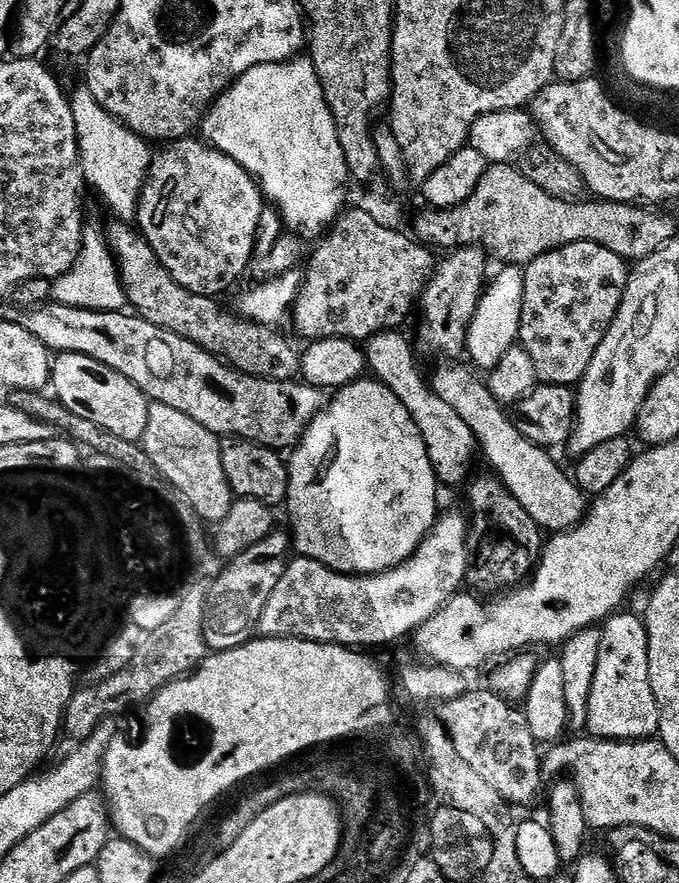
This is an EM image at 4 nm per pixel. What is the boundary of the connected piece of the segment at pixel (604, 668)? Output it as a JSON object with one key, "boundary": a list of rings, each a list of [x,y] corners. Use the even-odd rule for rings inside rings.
{"boundary":[[[623,612],[609,616],[600,628],[600,649],[588,694],[586,728],[593,737],[602,740],[647,740],[659,730],[658,706],[647,674],[647,630],[639,615]]]}

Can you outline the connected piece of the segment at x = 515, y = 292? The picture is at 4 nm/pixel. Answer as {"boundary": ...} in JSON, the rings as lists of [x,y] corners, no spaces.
{"boundary":[[[504,266],[501,272],[491,277],[477,302],[476,312],[468,323],[466,353],[477,364],[477,369],[492,370],[504,353],[517,343],[520,334],[520,315],[522,314],[522,290],[524,289],[524,268]]]}

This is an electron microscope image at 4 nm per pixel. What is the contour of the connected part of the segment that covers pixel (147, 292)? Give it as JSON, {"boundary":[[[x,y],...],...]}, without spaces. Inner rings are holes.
{"boundary":[[[112,222],[106,235],[124,288],[125,301],[132,304],[131,311],[146,322],[170,330],[217,358],[223,358],[231,367],[246,376],[261,376],[263,380],[291,380],[298,372],[298,352],[288,340],[276,333],[277,329],[255,324],[239,314],[227,316],[210,296],[199,296],[186,290],[161,266],[156,251],[148,245],[139,231],[127,228],[127,223]]]}

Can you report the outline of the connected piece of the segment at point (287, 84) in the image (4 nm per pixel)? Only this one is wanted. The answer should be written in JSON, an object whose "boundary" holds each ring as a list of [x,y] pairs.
{"boundary":[[[293,58],[283,64],[263,64],[254,66],[254,70],[246,70],[246,74],[232,81],[231,88],[225,88],[212,101],[212,107],[205,111],[198,128],[204,131],[203,139],[211,147],[238,162],[255,178],[265,201],[279,212],[289,233],[309,238],[319,237],[345,211],[343,188],[350,177],[336,120],[324,97],[320,79],[311,62],[300,59]]]}

